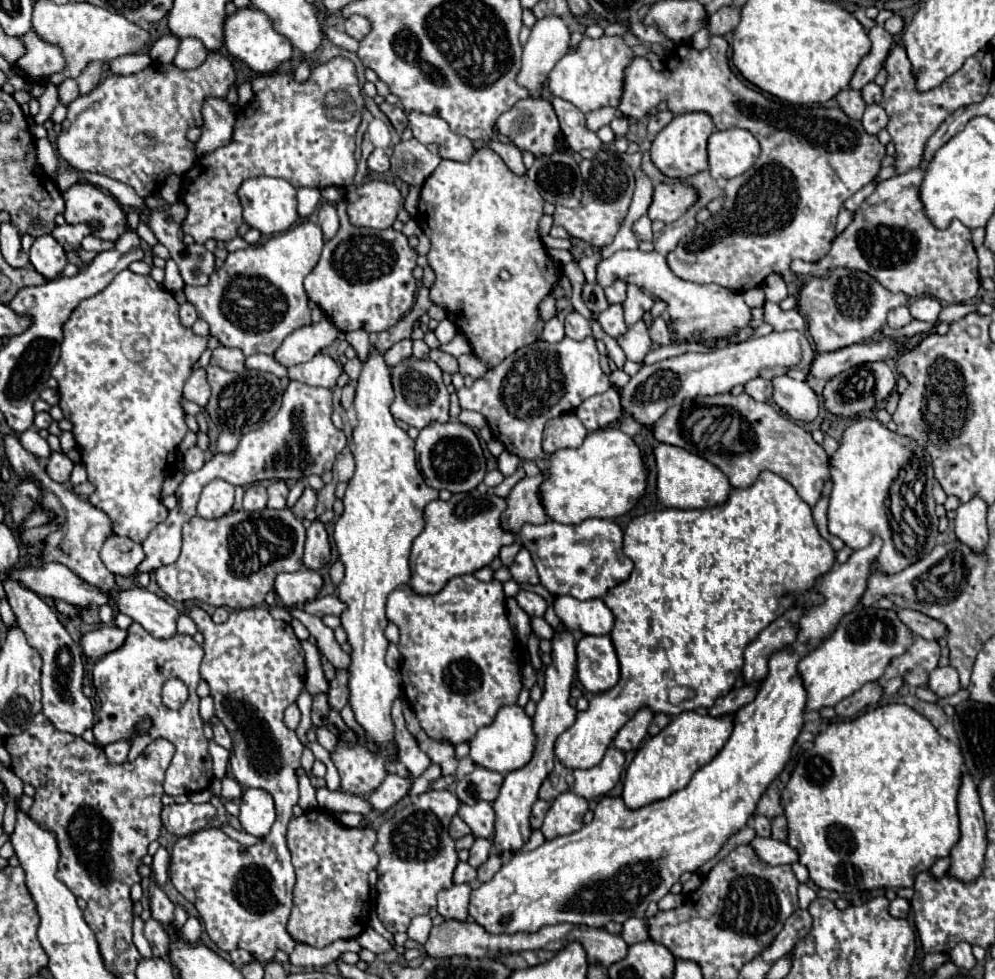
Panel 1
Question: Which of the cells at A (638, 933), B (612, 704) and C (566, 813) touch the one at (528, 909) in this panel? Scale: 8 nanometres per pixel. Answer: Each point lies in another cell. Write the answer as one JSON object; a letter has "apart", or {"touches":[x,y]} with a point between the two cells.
{"A":{"touches":[632,916]},"B":{"touches":[820,576]},"C":{"touches":[565,834]}}

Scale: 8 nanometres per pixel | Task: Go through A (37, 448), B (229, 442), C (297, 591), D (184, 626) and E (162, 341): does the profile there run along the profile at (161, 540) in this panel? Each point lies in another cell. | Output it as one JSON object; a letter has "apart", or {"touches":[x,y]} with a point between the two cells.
{"A":"apart","B":{"touches":[233,450]},"C":"apart","D":"apart","E":{"touches":[155,526]}}

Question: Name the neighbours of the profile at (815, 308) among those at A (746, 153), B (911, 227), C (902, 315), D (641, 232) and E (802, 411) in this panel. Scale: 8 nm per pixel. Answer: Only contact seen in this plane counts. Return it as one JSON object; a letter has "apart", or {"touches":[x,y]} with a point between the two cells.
{"A":"apart","B":{"touches":[868,274]},"C":{"touches":[892,309]},"D":"apart","E":"apart"}

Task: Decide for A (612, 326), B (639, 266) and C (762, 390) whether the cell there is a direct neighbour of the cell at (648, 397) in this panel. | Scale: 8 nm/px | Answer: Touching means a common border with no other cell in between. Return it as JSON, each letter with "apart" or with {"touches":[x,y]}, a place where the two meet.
{"A":"apart","B":{"touches":[740,342]},"C":{"touches":[756,377]}}

